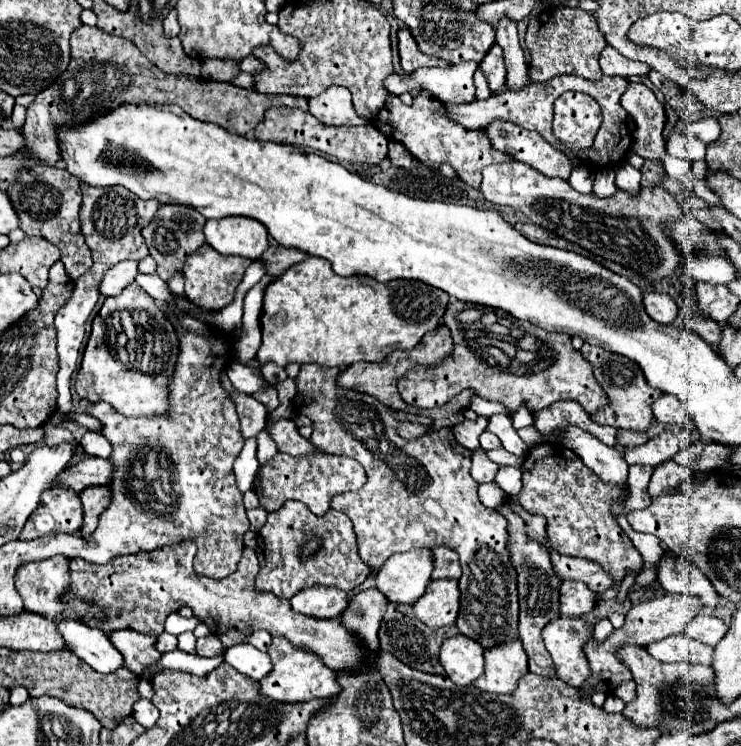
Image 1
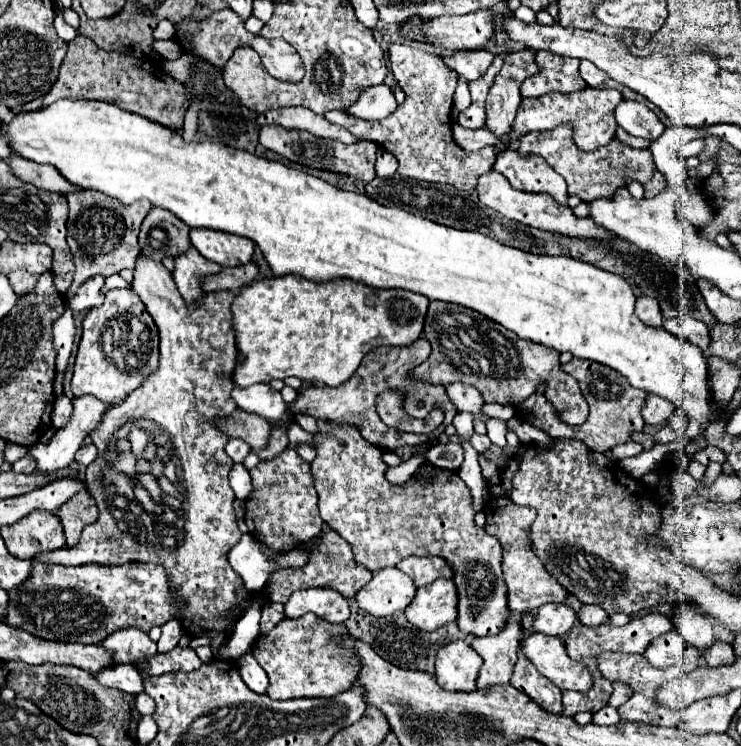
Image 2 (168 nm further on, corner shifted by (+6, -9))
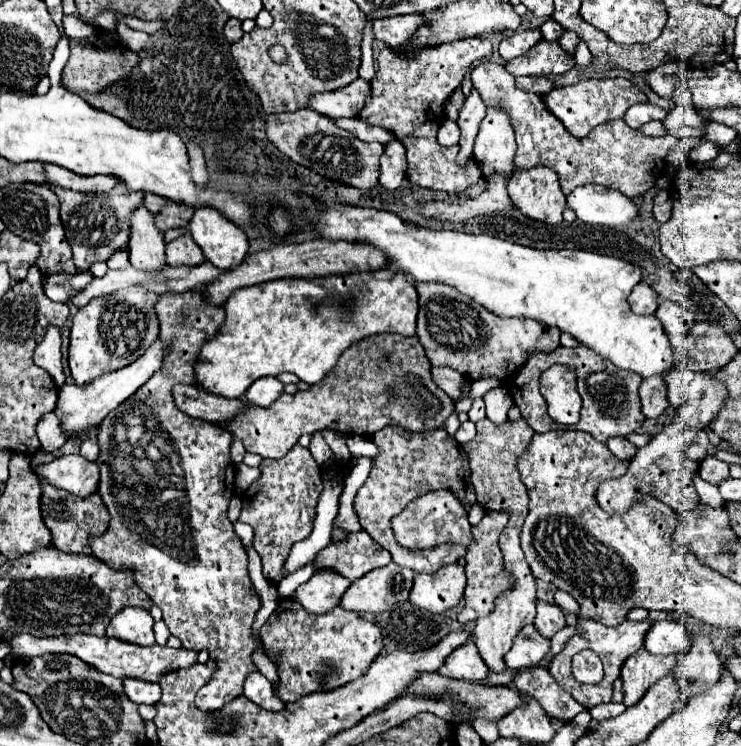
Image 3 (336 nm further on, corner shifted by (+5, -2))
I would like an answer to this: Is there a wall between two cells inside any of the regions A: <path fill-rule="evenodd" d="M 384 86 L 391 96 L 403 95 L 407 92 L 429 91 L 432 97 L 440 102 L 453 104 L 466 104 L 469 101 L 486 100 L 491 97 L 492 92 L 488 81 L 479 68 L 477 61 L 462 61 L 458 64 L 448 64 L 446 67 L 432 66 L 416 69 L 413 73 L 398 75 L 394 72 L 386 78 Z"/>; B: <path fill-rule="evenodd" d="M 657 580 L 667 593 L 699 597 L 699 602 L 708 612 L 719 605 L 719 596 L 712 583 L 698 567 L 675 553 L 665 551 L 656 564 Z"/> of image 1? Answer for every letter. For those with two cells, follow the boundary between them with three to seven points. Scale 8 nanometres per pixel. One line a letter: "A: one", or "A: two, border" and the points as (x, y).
A: two, border (478, 67), (473, 76), (475, 99)
B: one

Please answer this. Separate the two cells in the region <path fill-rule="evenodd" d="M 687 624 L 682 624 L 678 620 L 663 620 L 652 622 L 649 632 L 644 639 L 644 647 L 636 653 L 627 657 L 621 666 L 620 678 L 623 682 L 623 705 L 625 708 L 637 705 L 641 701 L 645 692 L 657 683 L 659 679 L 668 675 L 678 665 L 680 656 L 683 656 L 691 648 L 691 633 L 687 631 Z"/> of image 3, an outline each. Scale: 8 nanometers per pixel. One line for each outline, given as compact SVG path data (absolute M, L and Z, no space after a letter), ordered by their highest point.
M678 620L652 622L644 639L644 648L654 655L683 656L691 648L691 633L687 624Z
M644 647L627 657L620 675L625 708L636 706L649 687L675 669L679 659L680 656L654 655Z

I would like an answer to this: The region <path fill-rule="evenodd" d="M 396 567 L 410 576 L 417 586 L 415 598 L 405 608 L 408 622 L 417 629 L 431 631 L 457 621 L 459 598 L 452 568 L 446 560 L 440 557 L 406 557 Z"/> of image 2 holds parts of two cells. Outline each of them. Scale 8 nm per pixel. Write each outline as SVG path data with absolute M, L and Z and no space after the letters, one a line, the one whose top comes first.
M406 557L396 567L410 576L417 587L432 584L440 578L453 578L452 568L440 557Z
M440 578L417 587L415 598L405 608L408 622L420 630L436 630L457 621L458 594L453 578Z

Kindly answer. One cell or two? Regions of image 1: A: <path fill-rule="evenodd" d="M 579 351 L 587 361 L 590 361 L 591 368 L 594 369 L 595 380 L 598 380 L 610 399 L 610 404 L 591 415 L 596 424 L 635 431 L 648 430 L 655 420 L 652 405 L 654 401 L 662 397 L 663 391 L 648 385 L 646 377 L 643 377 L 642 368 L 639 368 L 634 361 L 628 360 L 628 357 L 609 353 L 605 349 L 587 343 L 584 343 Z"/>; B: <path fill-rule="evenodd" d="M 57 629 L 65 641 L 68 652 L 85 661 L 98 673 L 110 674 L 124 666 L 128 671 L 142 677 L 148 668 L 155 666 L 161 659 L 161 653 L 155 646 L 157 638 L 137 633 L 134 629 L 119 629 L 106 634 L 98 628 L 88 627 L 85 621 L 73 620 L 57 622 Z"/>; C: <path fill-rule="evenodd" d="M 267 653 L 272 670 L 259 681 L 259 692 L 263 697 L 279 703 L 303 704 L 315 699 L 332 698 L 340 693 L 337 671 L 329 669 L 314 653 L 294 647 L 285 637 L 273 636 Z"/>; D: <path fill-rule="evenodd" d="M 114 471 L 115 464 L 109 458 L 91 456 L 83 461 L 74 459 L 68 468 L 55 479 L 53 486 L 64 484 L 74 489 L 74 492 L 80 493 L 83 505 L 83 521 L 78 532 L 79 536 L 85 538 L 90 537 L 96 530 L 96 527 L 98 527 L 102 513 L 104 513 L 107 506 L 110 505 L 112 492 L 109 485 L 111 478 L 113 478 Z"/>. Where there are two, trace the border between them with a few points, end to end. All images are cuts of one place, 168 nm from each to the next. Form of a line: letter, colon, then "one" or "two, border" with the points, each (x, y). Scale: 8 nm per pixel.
A: one
B: two, border (109, 634), (109, 640), (121, 654), (123, 665)
C: one
D: two, border (108, 486), (105, 484), (95, 484), (87, 486), (79, 492)

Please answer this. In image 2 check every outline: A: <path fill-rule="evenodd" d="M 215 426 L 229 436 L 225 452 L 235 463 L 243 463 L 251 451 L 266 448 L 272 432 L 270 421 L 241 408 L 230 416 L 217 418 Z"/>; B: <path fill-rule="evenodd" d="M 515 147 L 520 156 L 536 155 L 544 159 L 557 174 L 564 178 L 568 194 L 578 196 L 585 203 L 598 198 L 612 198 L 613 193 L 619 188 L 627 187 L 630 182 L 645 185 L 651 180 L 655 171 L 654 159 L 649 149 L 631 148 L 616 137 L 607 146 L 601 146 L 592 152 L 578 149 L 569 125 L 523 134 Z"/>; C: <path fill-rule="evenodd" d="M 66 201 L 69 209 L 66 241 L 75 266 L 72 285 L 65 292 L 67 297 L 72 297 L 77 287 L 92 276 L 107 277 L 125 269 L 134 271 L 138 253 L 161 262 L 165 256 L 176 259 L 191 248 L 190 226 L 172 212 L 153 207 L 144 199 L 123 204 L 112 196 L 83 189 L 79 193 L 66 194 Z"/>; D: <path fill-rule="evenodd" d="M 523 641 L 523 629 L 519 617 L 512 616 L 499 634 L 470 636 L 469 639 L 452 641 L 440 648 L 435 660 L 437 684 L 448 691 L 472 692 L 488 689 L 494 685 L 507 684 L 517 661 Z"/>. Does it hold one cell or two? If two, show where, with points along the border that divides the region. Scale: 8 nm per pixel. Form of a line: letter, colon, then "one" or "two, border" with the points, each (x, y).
A: two, border (229, 438), (238, 437), (243, 439), (251, 450)
B: one
C: two, border (153, 207), (145, 214), (141, 221), (138, 233), (138, 244), (141, 252)
D: two, border (469, 639), (469, 645), (482, 659), (476, 678), (477, 688)

